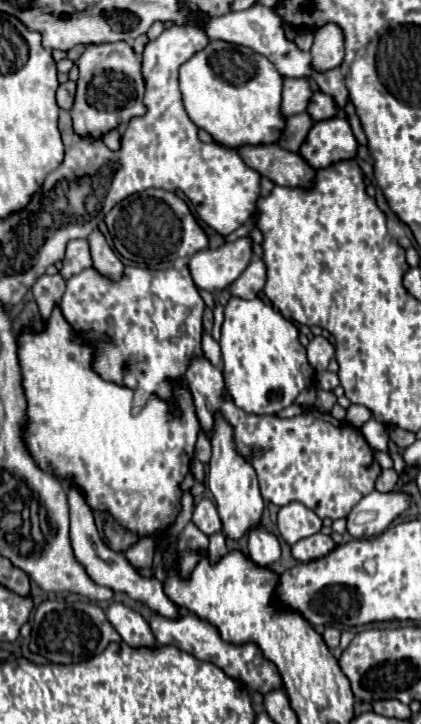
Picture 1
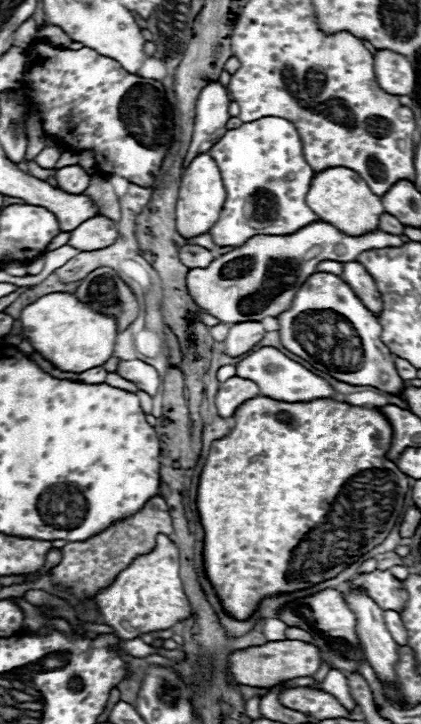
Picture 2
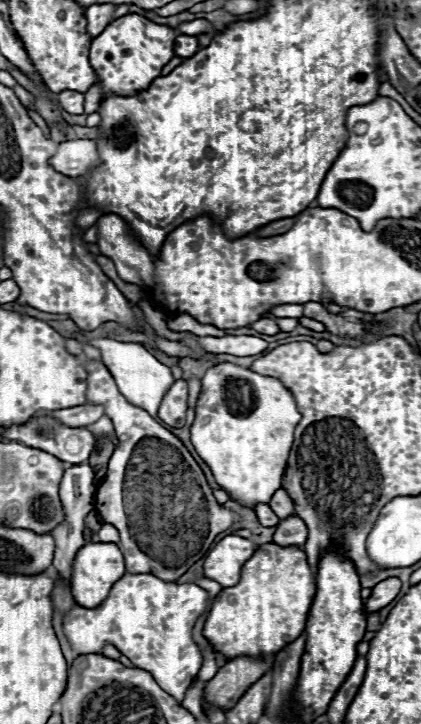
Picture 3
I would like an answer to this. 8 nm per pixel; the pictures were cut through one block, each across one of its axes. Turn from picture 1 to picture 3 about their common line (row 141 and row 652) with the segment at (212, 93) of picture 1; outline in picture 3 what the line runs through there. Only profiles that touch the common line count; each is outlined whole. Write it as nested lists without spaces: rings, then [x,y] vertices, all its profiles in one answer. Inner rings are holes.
[[[274,542],[264,544],[242,566],[240,582],[236,586],[222,588],[214,598],[202,634],[212,644],[214,652],[228,660],[238,656],[272,656],[304,632],[314,592],[316,586],[302,548],[282,548]]]

